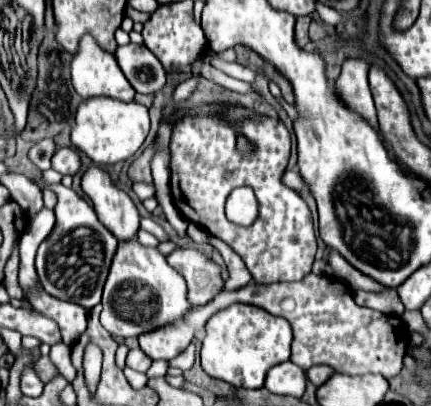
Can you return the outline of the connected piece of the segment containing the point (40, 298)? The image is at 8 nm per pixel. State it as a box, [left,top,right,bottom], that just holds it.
[25,285,87,345]

